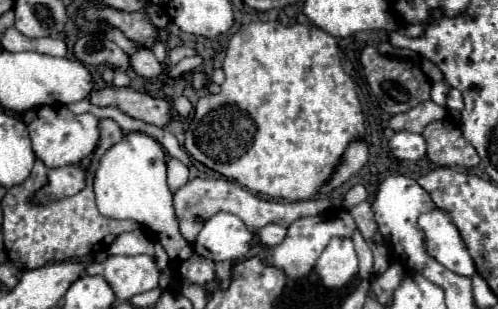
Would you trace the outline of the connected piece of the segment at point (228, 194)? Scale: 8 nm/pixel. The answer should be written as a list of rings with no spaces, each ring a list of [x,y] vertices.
[[[195,178],[189,180],[183,188],[179,188],[179,192],[175,192],[175,212],[179,218],[179,228],[183,232],[183,236],[187,236],[189,242],[195,242],[195,236],[199,234],[201,224],[213,216],[219,210],[231,212],[235,216],[239,216],[247,228],[251,232],[257,232],[259,228],[267,226],[267,224],[279,224],[279,226],[291,226],[295,220],[305,218],[305,216],[315,216],[321,214],[323,210],[327,210],[333,204],[341,204],[341,200],[331,200],[331,198],[315,198],[315,200],[305,200],[305,202],[271,202],[271,200],[263,200],[255,194],[251,194],[247,188],[223,180],[223,178]]]

